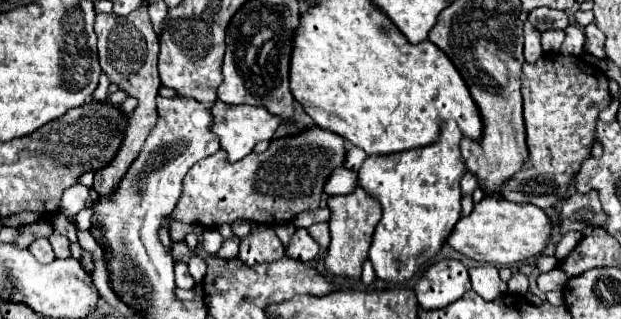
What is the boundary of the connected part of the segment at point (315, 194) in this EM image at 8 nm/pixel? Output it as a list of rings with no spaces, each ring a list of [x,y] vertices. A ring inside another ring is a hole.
[[[318,125],[296,135],[272,139],[264,153],[250,153],[236,163],[230,163],[220,149],[190,169],[190,175],[184,179],[182,197],[172,215],[176,221],[200,223],[204,227],[218,227],[240,217],[256,225],[284,225],[300,211],[318,209],[328,177],[336,167],[342,167],[344,161],[346,141]]]

